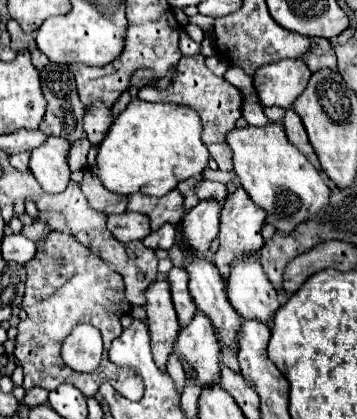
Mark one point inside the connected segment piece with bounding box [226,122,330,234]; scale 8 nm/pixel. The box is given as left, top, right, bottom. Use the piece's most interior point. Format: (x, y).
(277, 177)

